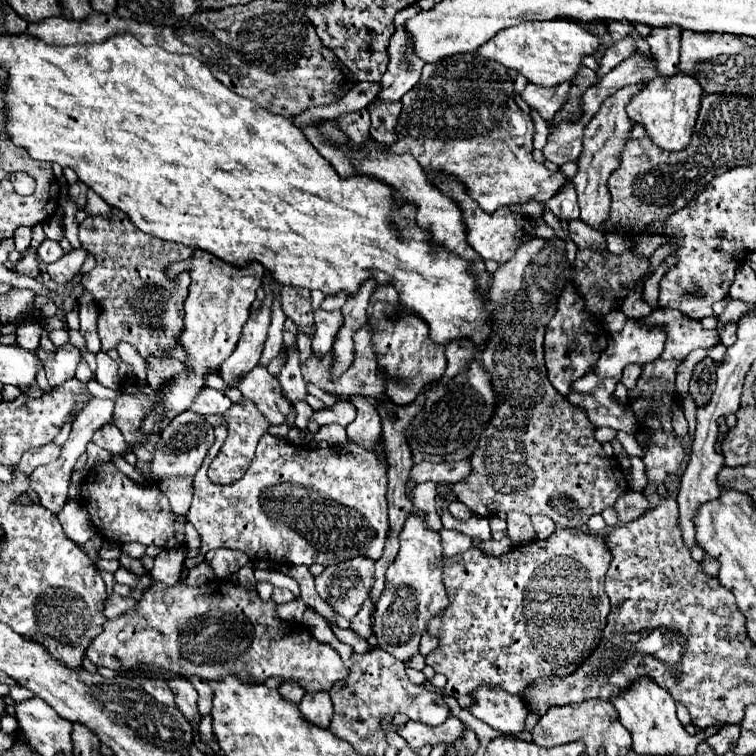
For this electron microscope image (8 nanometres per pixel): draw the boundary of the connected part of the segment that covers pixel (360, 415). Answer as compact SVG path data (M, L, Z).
M351 395L351 403L357 409L357 417L347 427L349 441L355 441L357 445L371 451L373 445L379 441L379 435L381 435L381 427L379 427L381 419L377 413L377 405L381 403L381 399Z

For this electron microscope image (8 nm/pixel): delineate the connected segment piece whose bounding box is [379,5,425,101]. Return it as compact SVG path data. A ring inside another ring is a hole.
M411 5L395 15L395 33L389 41L389 65L387 73L381 79L381 93L379 99L383 101L399 101L421 77L421 67L425 61L413 57L413 49L409 49L409 37L405 37L405 21L421 11L419 5Z

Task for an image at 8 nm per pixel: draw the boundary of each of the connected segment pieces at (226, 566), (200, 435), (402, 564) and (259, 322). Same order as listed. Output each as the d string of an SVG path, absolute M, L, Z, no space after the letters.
M215 549L205 555L205 561L209 561L219 579L227 579L229 575L237 573L249 561L249 557L233 549Z
M185 411L179 417L173 419L173 423L163 431L161 441L157 443L157 451L153 461L149 463L151 471L159 477L171 477L171 475L195 475L207 455L209 445L215 441L213 435L213 425L205 421L205 417L193 413L193 411Z
M409 515L399 539L401 539L399 555L387 569L387 583L385 583L385 589L383 589L381 597L379 597L379 601L377 601L377 611L375 611L375 621L373 621L373 635L377 637L377 647L379 649L385 649L395 659L407 663L419 651L419 639L427 631L427 621L431 617L435 617L437 613L441 613L447 607L449 599L447 599L447 591L445 591L445 585L443 585L443 579L441 579L443 549L441 549L439 533L429 531L423 525L423 517Z
M263 281L263 287L267 291L267 297L263 301L263 307L255 313L251 313L247 325L243 327L243 335L239 339L237 349L233 355L221 365L221 379L229 387L237 387L243 375L247 375L253 367L257 367L261 351L263 351L263 341L267 337L267 327L269 327L269 307L273 301L271 293L271 281Z

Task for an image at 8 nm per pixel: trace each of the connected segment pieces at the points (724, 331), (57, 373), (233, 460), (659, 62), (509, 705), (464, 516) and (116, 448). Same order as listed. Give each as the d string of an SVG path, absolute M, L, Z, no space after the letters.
M737 321L725 323L725 325L719 329L719 335L721 335L721 343L723 343L725 347L733 345L733 341L737 341Z
M71 343L59 347L53 355L49 355L49 357L43 361L47 379L49 379L49 387L55 389L55 387L63 385L67 379L75 377L75 367L77 367L79 359L81 359L79 349L73 347Z
M243 399L243 403L235 403L223 417L229 423L229 437L227 437L225 445L221 447L219 455L213 459L213 463L209 467L209 479L213 483L219 483L219 485L229 485L233 481L239 481L245 475L245 469L249 469L249 463L253 461L257 441L259 441L261 435L267 433L269 423L259 413L255 403L249 401L249 399Z
M669 25L669 29L653 29L649 35L653 59L663 77L679 73L679 41L681 29L677 29L677 25Z
M479 687L475 693L475 703L471 713L501 733L521 733L525 727L525 717L529 715L529 705L525 697L511 695L505 689Z
M449 501L447 507L449 507L451 515L453 515L455 519L459 519L459 521L467 521L467 519L473 517L473 513L469 513L469 509L467 509L463 503L459 503L459 501Z
M107 423L105 427L101 427L95 435L93 435L93 443L107 449L109 453L113 455L121 455L127 451L127 443L121 435L121 431L113 425L113 423Z

